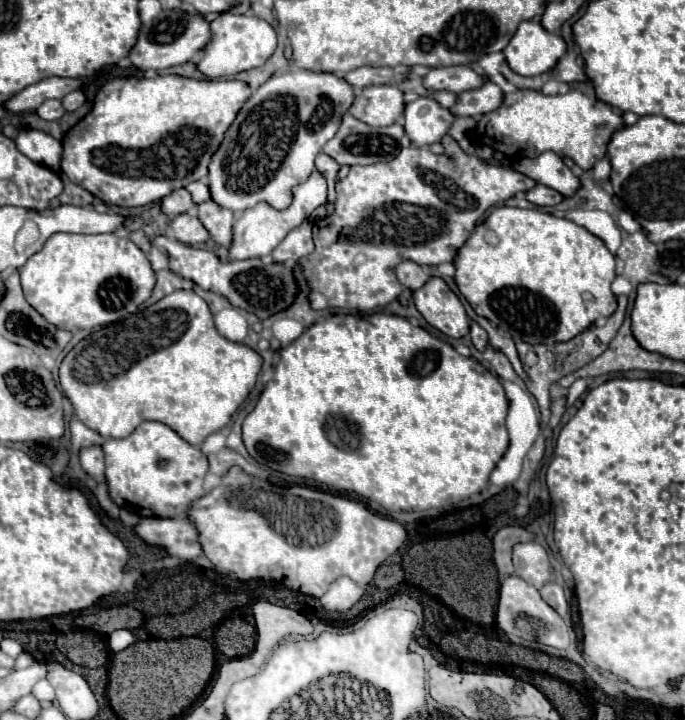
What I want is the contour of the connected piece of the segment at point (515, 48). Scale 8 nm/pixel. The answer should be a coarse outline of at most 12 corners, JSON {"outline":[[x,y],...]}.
{"outline":[[521,21],[503,49],[519,75],[541,75],[565,53],[565,41]]}

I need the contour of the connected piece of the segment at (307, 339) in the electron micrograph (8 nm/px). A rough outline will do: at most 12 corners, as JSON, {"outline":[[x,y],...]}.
{"outline":[[403,317],[281,349],[255,461],[401,523],[471,507],[501,381]]}

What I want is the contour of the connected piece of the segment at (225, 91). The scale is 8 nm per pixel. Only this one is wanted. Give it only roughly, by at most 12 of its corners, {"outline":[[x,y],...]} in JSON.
{"outline":[[115,79],[60,168],[141,207],[207,175],[251,89]]}

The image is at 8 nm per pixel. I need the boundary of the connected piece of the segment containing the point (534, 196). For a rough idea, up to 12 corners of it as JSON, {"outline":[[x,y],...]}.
{"outline":[[535,185],[525,193],[533,205],[557,205],[563,195],[545,185]]}

